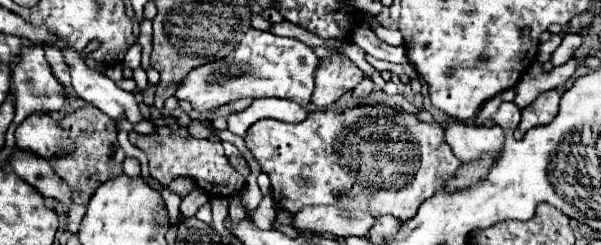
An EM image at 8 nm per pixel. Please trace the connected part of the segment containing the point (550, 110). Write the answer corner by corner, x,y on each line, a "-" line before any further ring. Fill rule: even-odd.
549,90
549,92
543,92
539,96
539,100
535,100
533,104
529,104
527,108
521,110
521,122
515,130
515,138
523,138
527,130
535,128
535,126
545,126
549,124
555,116
557,116
557,110
559,110
559,94
557,90

